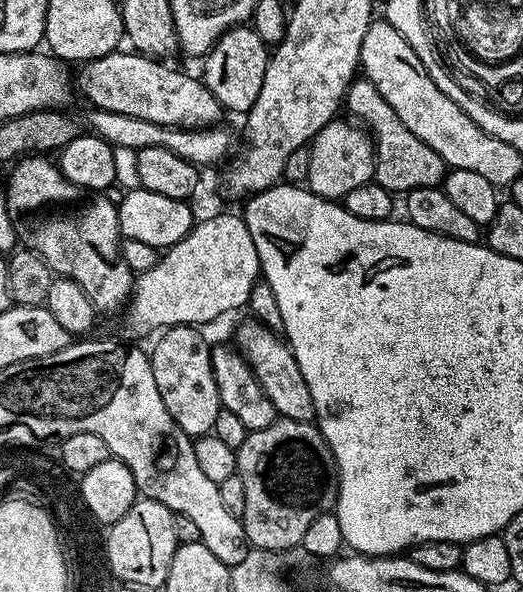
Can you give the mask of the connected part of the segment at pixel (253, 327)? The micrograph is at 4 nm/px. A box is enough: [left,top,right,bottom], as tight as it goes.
[235,320,315,422]

